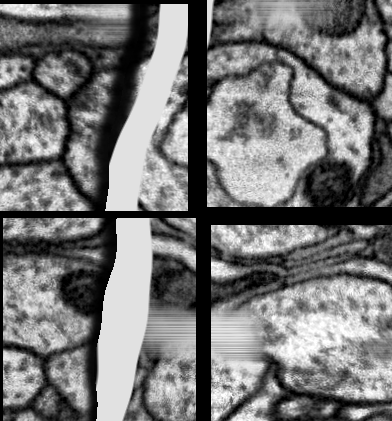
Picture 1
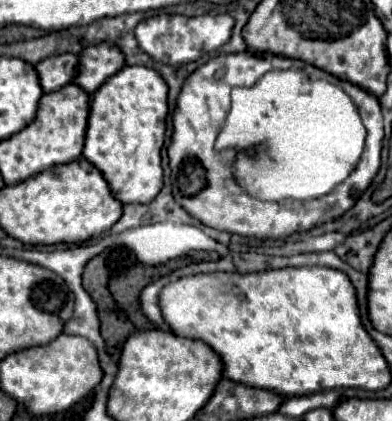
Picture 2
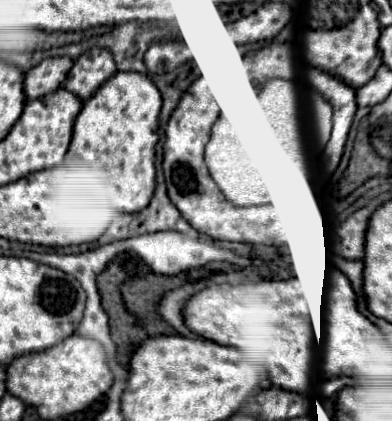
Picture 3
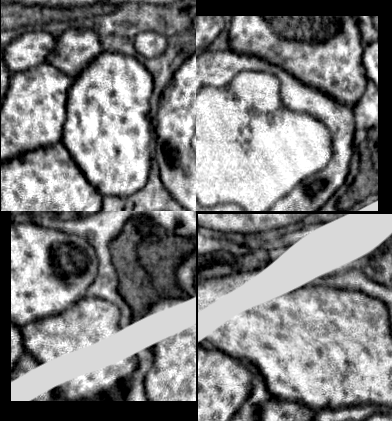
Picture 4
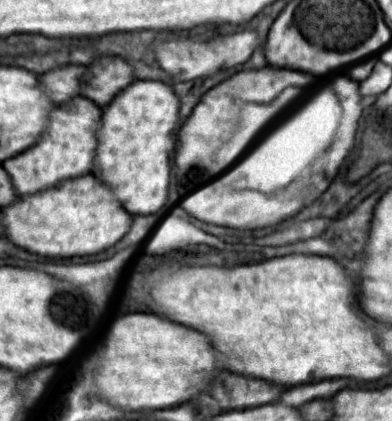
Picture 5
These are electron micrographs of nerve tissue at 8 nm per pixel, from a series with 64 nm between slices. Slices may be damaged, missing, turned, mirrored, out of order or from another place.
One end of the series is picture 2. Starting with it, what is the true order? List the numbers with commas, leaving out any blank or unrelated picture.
2, 5, 3, 4, 1

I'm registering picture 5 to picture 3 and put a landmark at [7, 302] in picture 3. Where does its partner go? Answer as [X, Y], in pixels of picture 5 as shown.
[23, 312]

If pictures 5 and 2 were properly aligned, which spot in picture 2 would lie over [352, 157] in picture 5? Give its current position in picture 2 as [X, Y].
[376, 179]

